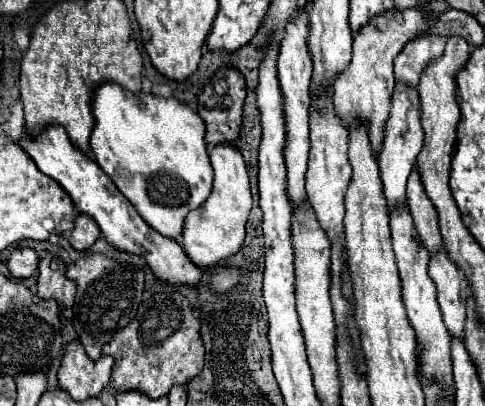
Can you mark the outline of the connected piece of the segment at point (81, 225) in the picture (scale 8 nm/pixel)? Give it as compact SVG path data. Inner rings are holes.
M80 214L76 218L76 224L74 224L74 230L70 232L70 246L76 250L76 252L86 252L96 240L100 238L100 228L98 224L86 216L86 214Z

